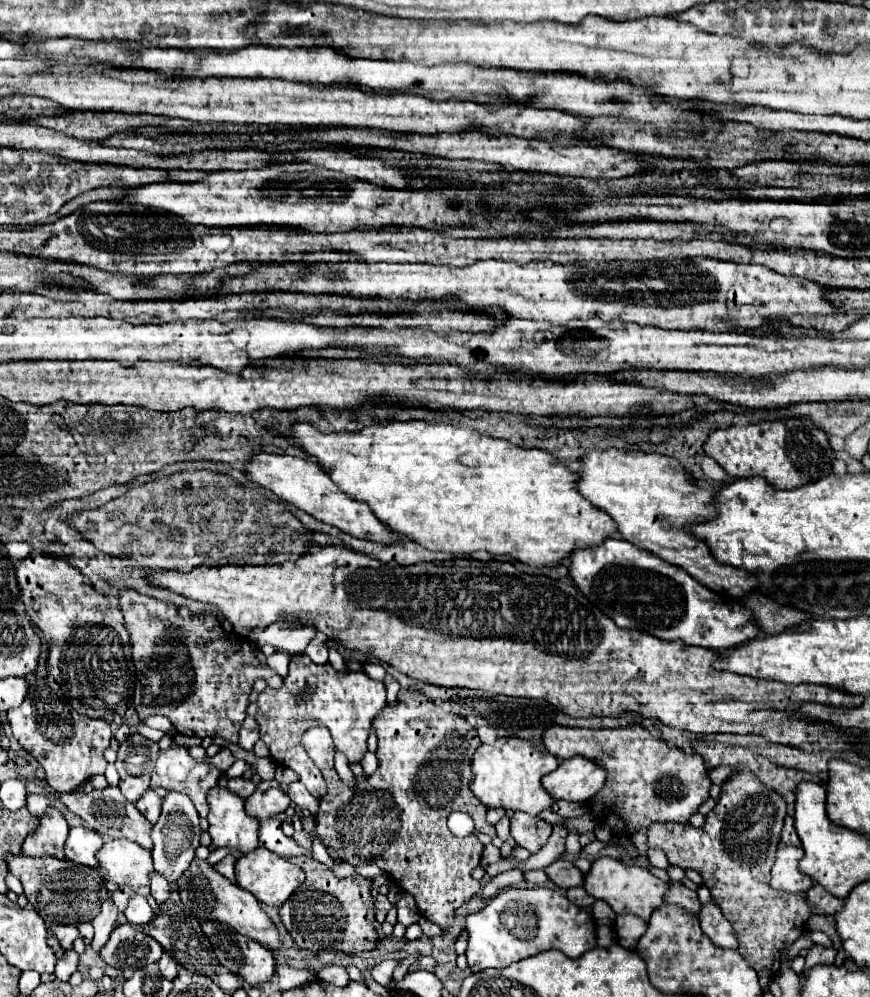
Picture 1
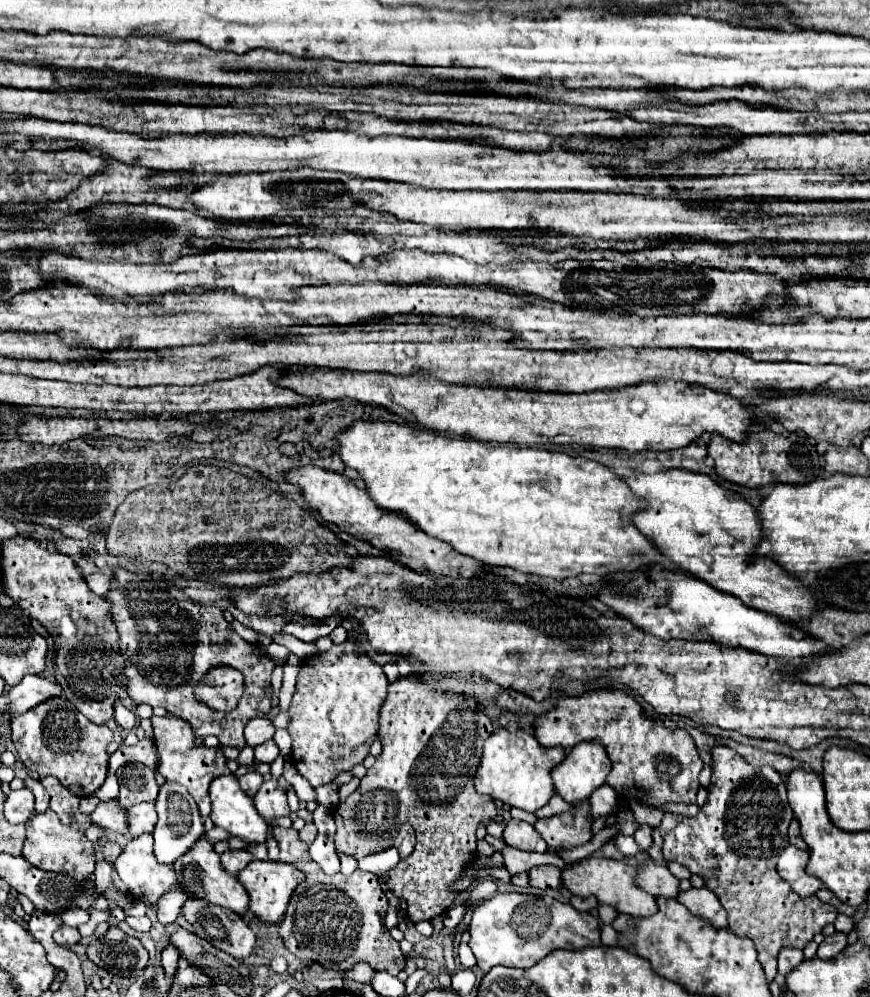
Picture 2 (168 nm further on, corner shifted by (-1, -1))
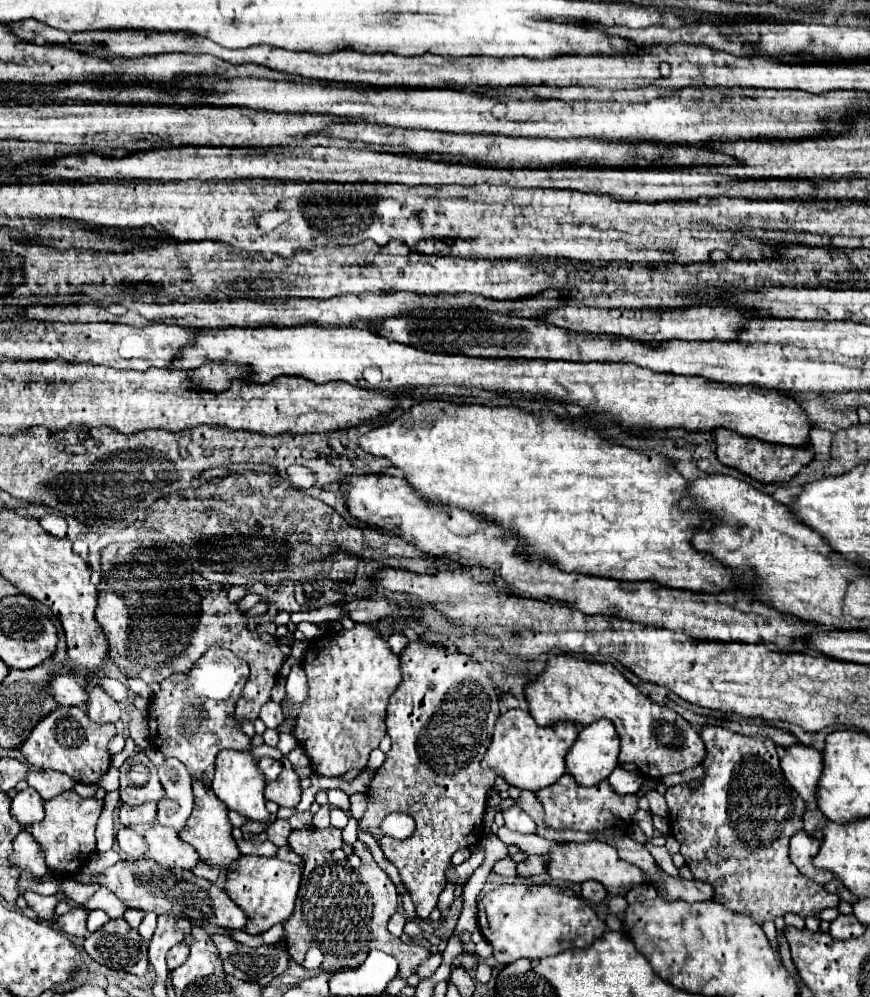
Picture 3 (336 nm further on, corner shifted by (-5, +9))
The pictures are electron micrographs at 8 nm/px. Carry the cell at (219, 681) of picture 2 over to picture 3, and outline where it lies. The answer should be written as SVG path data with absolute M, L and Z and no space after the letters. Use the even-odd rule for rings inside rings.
M208 648L186 674L174 674L160 682L160 692L148 706L150 740L166 756L178 758L192 776L210 784L214 758L220 750L250 750L250 738L234 718L236 702L248 680L248 664L226 648Z

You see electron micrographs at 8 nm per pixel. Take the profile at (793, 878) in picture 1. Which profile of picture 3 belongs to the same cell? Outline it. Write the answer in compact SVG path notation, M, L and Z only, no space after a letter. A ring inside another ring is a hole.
M804 830L794 834L790 840L790 860L800 870L800 874L808 876L818 884L826 884L834 878L834 874L830 870L814 868L812 858L818 854L818 850L820 850L820 842L814 836L806 834Z

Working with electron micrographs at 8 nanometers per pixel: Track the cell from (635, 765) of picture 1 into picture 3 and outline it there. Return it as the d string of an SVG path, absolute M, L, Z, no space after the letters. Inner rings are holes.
M550 656L544 672L534 682L526 684L524 694L528 712L540 726L552 726L558 720L570 720L582 726L598 718L612 720L620 736L620 764L634 762L636 768L642 768L644 776L652 780L660 780L672 772L684 772L700 764L706 756L704 742L690 722L672 708L658 706L648 696L640 694L612 664L572 656Z

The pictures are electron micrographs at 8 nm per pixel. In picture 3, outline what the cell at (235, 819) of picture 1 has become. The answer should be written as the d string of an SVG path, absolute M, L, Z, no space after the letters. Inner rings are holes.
M222 750L216 758L216 772L212 778L212 790L214 794L234 812L246 816L248 820L256 822L268 822L268 810L266 810L266 798L264 798L264 786L266 778L258 770L258 758L252 756L252 750L238 752L238 750Z

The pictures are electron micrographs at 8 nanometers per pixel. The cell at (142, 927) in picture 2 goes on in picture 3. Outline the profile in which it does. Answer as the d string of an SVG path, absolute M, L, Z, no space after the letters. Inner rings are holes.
M146 912L146 918L142 920L142 924L140 924L140 928L138 928L138 932L140 932L140 936L142 936L142 940L144 940L146 944L150 944L152 936L154 936L154 930L156 930L156 916Z

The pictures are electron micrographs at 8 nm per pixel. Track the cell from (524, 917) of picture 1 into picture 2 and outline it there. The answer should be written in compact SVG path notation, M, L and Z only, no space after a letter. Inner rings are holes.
M498 892L474 908L470 936L468 946L482 972L492 970L494 966L530 968L556 948L582 950L600 946L600 922L590 912L578 912L576 908L570 908L570 904L562 904L554 898Z

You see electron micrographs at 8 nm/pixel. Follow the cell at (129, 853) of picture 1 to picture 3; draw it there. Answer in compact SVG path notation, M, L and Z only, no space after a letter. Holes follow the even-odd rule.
M156 824L154 828L150 828L146 834L146 844L148 844L148 854L146 858L156 860L162 868L186 868L192 870L200 858L198 852L182 842L178 838L178 832Z

